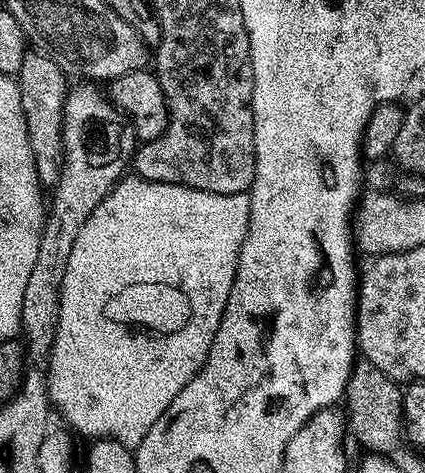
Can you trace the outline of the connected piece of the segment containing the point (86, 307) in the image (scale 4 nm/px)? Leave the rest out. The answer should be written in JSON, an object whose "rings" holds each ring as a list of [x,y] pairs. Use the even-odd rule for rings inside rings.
{"rings":[[[137,176],[123,177],[122,181],[110,189],[108,196],[100,200],[92,216],[84,220],[84,228],[80,228],[76,244],[72,244],[72,256],[68,256],[68,272],[64,272],[58,327],[48,359],[50,370],[45,371],[46,387],[53,409],[62,413],[63,420],[67,422],[65,425],[75,435],[90,434],[91,439],[111,438],[120,444],[136,448],[144,440],[144,436],[148,436],[148,428],[152,428],[152,424],[156,424],[156,420],[164,416],[168,404],[172,404],[172,400],[180,396],[184,384],[188,384],[202,370],[202,366],[208,360],[216,328],[220,328],[222,313],[228,304],[228,292],[232,292],[232,280],[236,280],[238,253],[246,239],[249,219],[249,193],[217,194],[180,184],[149,182]],[[168,276],[178,276],[178,282],[168,282]]]}

